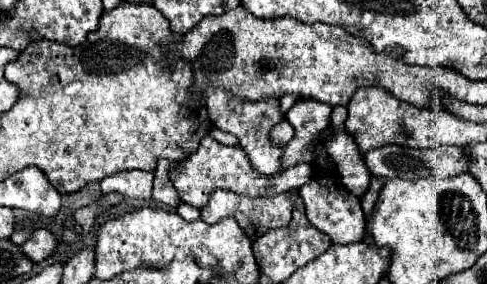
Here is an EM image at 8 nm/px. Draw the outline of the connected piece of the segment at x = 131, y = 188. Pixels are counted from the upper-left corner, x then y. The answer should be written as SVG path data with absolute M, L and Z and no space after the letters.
M125 170L121 174L113 174L105 180L101 180L101 190L103 190L103 194L119 192L123 196L149 200L151 190L153 190L153 172Z

